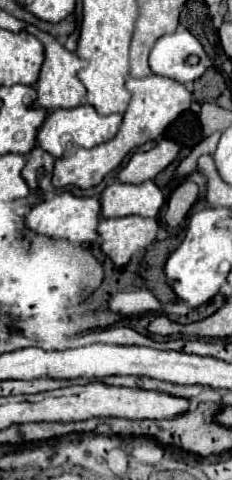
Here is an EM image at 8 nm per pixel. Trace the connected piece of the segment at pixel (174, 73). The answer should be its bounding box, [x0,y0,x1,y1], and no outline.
[150,27,212,83]

